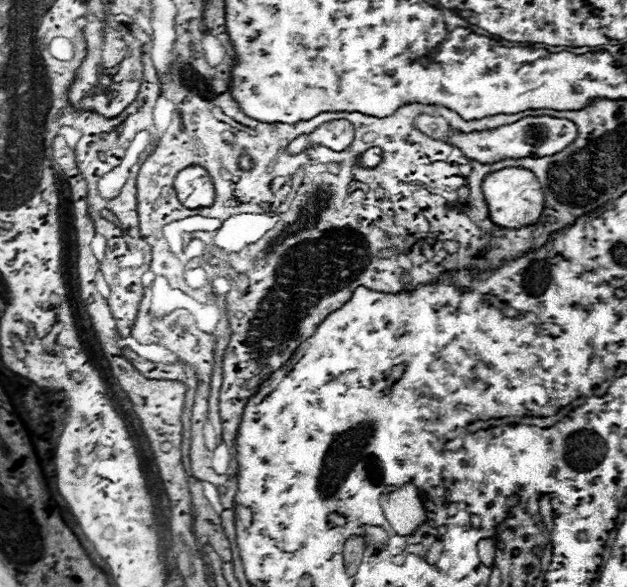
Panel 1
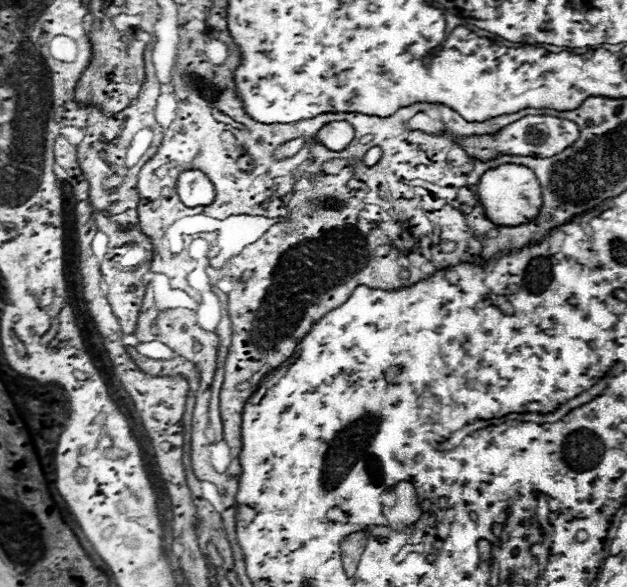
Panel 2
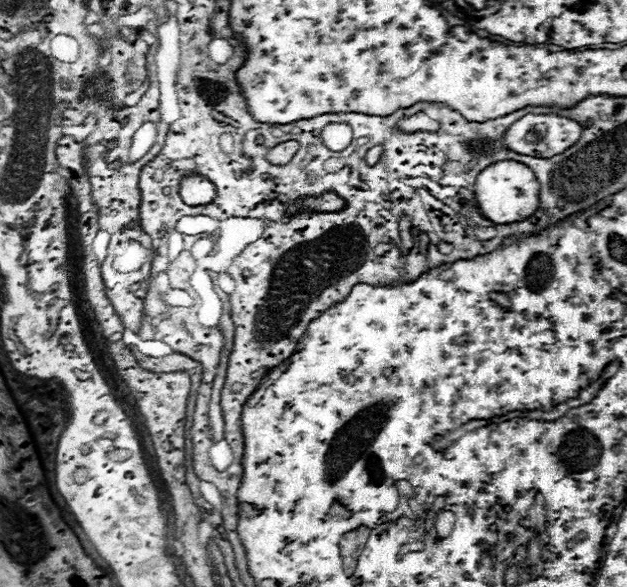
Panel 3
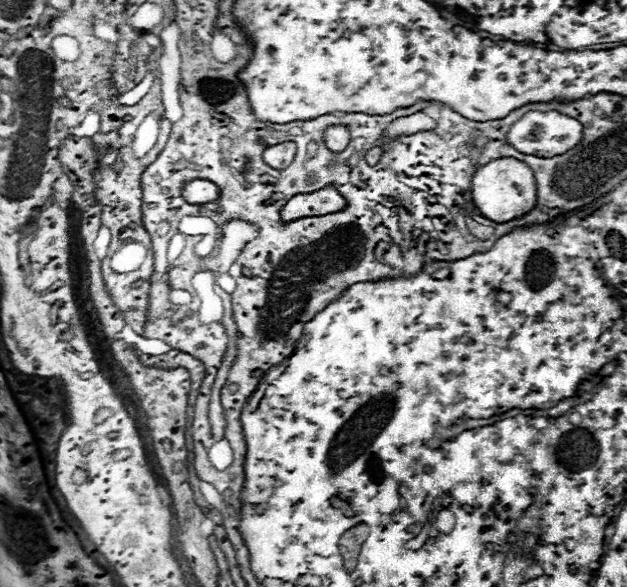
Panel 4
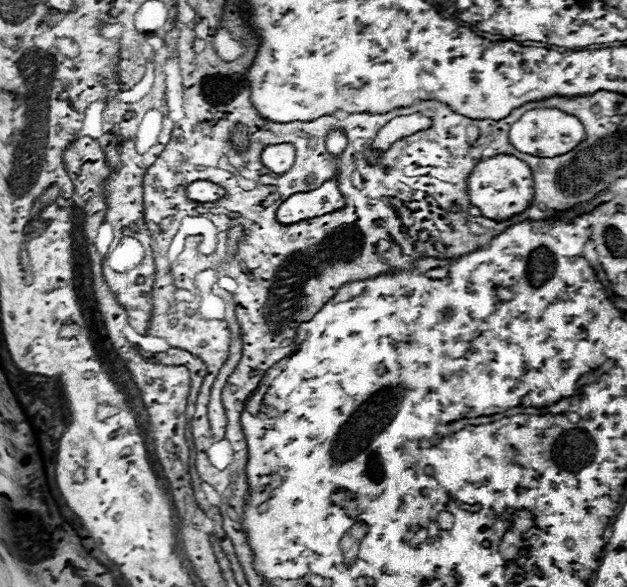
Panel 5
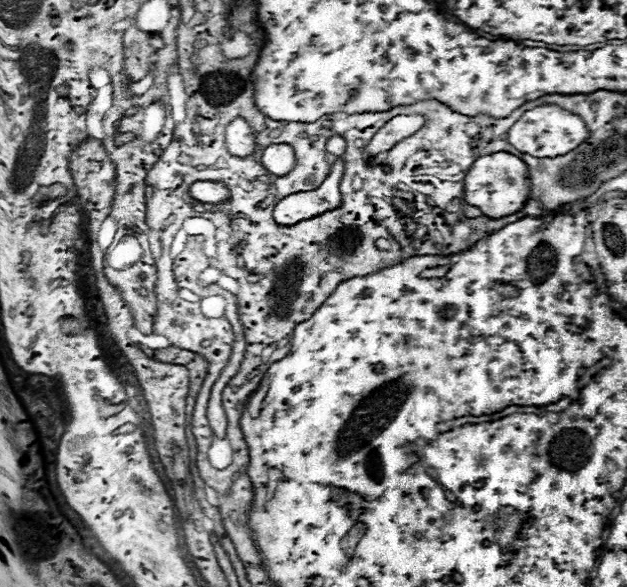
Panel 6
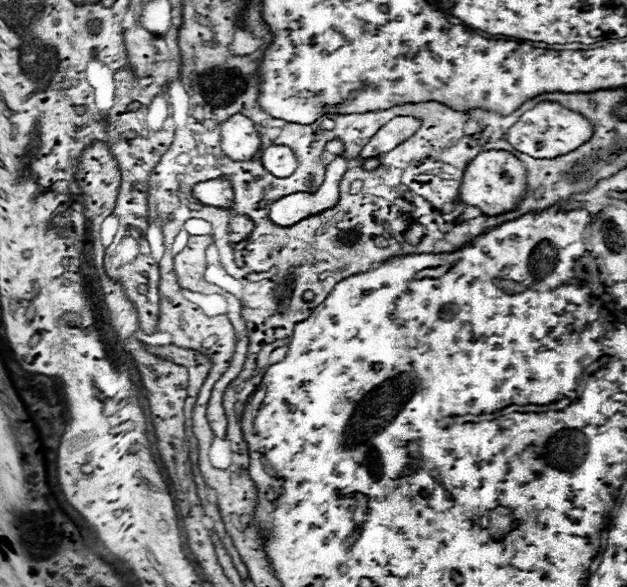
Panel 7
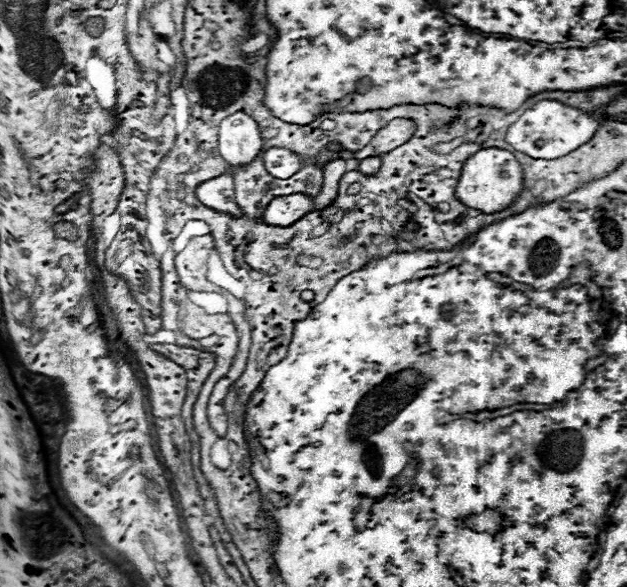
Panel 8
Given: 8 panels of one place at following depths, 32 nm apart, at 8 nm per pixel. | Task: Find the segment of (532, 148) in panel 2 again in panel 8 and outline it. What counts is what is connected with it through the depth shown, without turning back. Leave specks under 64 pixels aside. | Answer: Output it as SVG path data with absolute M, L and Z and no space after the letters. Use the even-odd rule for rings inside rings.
M540 100L532 108L528 108L514 124L510 124L504 140L514 150L528 154L530 158L554 160L554 158L566 156L572 150L576 150L578 146L586 144L596 134L598 126L600 126L598 118L592 118L590 114L586 114L578 108L566 106L556 100Z

